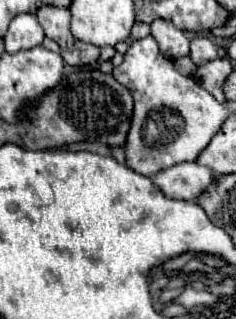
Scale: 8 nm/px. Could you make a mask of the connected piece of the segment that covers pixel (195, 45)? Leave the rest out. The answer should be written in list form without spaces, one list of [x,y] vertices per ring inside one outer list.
[[[204,36],[192,38],[190,40],[190,58],[196,66],[200,66],[208,60],[214,60],[216,58],[216,46],[212,44],[210,38],[204,38]]]

